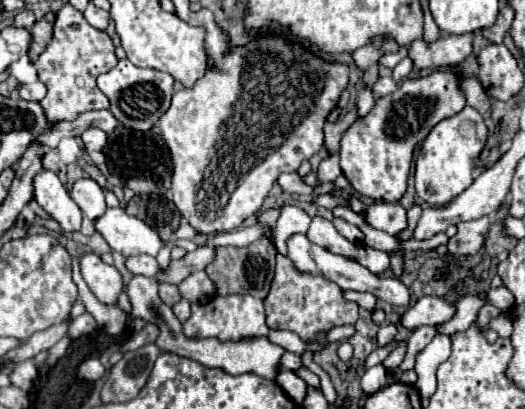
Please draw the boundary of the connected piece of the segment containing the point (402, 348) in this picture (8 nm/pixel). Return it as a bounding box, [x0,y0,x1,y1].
[383,340,407,370]

